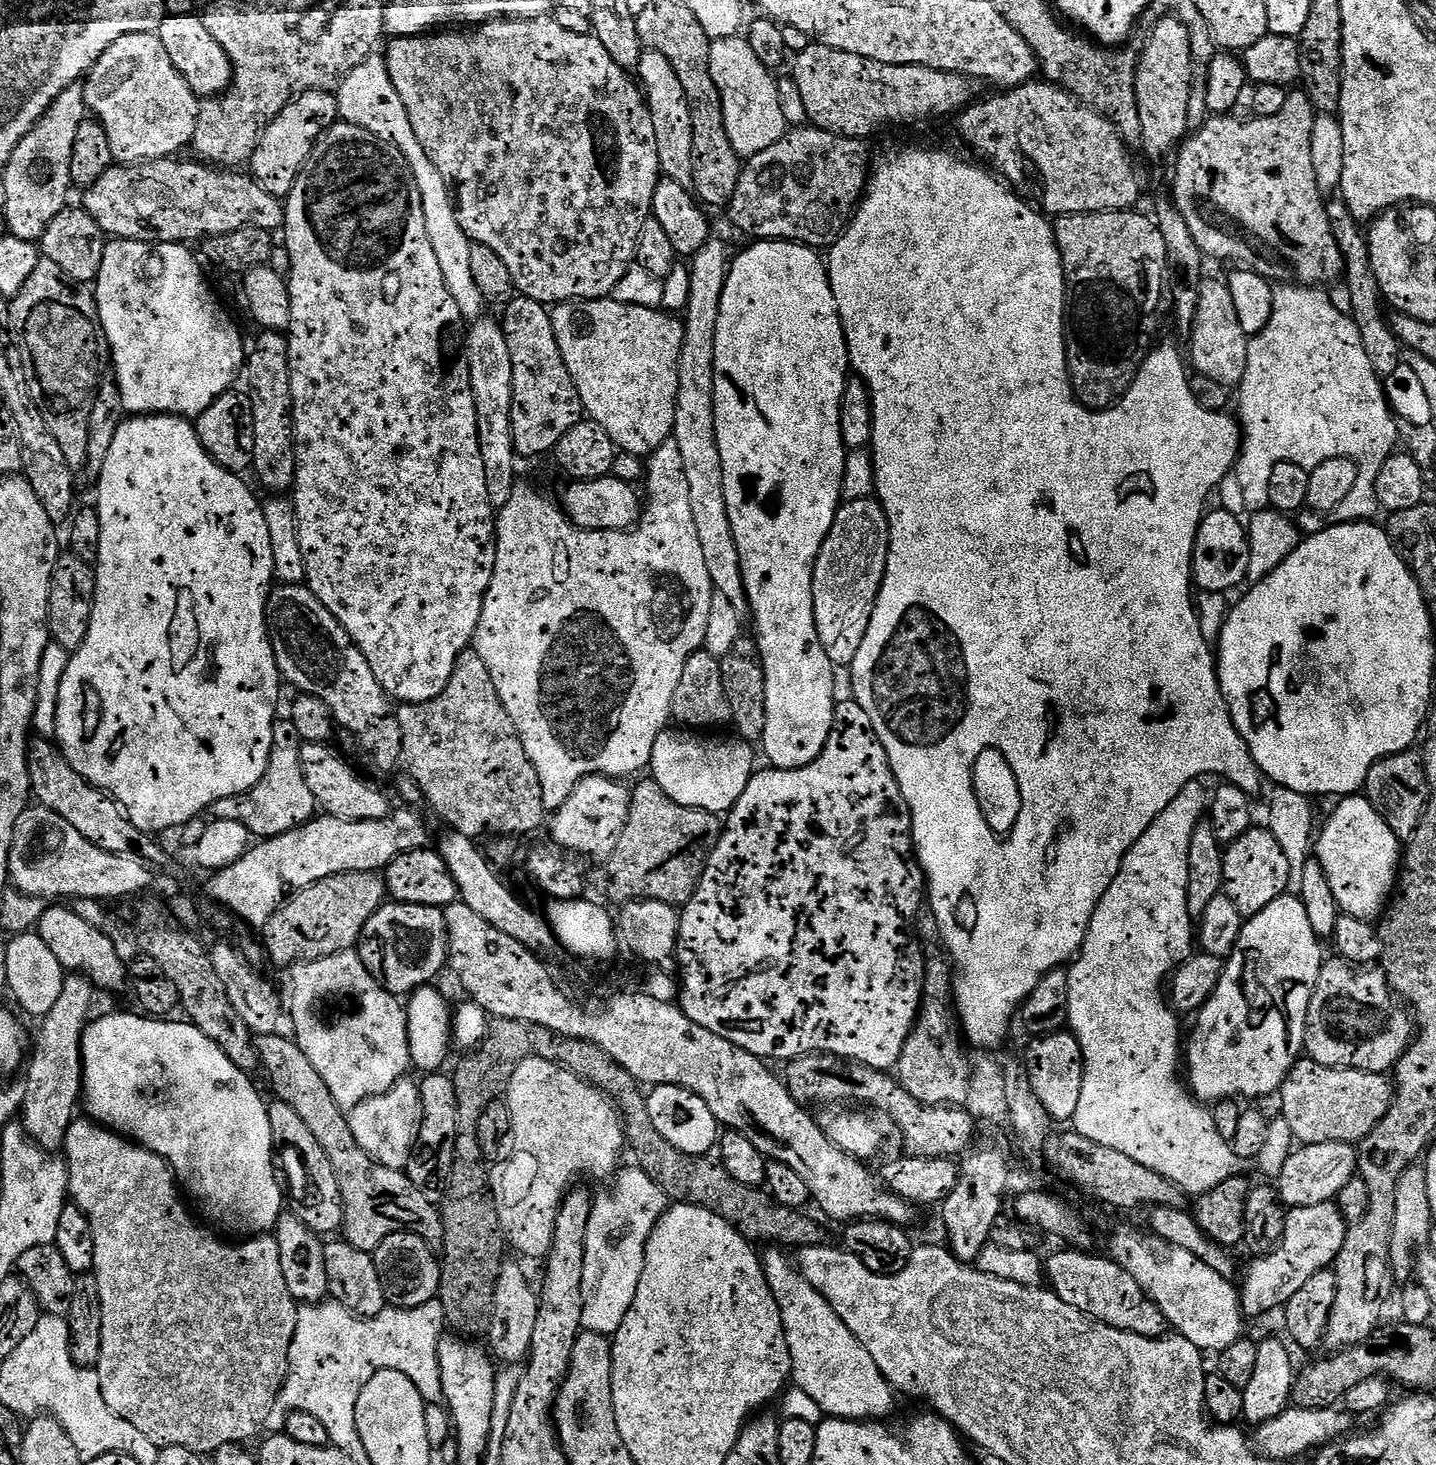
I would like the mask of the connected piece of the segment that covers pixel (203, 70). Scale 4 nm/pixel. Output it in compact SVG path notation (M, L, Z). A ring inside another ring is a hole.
M165 15L164 21L160 23L158 35L170 62L174 62L174 70L178 70L178 74L182 74L182 78L186 78L186 86L190 86L190 90L196 97L222 96L224 91L232 85L230 58L226 54L226 50L222 50L222 46L218 46L218 42L214 42L210 30L206 30L203 19L199 15Z

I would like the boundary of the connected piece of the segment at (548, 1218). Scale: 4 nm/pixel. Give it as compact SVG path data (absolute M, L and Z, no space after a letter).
M528 1056L520 1063L518 1070L514 1070L514 1078L508 1084L506 1103L510 1110L512 1135L508 1138L507 1151L490 1168L492 1197L496 1199L505 1241L511 1247L513 1244L524 1256L544 1258L552 1245L554 1222L558 1218L560 1203L579 1181L576 1179L579 1176L593 1176L596 1180L607 1181L615 1177L621 1167L620 1151L626 1148L624 1122L620 1119L616 1105L599 1088L587 1084L561 1064L533 1056Z

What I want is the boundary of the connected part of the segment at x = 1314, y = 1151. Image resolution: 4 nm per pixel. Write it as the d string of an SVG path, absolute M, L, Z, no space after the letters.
M1322 1142L1297 1147L1286 1159L1286 1166L1278 1179L1281 1204L1294 1209L1335 1201L1342 1186L1346 1186L1346 1182L1350 1182L1350 1178L1357 1175L1356 1153L1357 1149L1353 1145L1342 1142Z

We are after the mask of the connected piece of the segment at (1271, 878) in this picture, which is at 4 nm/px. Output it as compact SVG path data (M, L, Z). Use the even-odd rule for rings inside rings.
M1253 826L1242 838L1224 848L1224 890L1223 895L1238 906L1241 918L1256 916L1270 902L1285 895L1290 882L1290 865L1286 862L1286 855L1282 852L1274 834L1267 827Z

